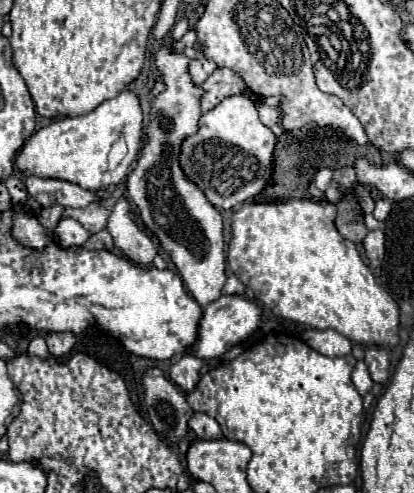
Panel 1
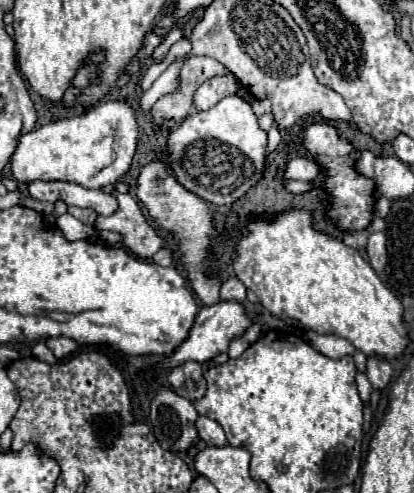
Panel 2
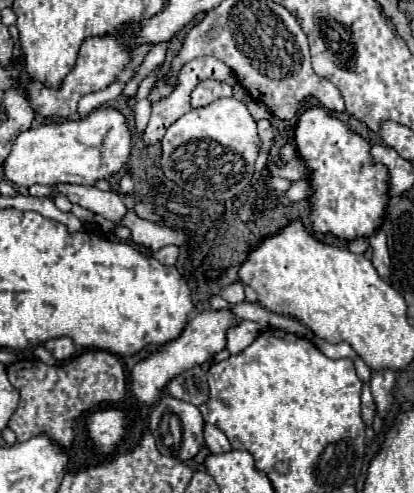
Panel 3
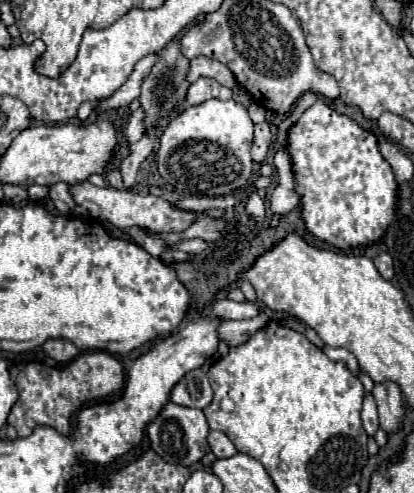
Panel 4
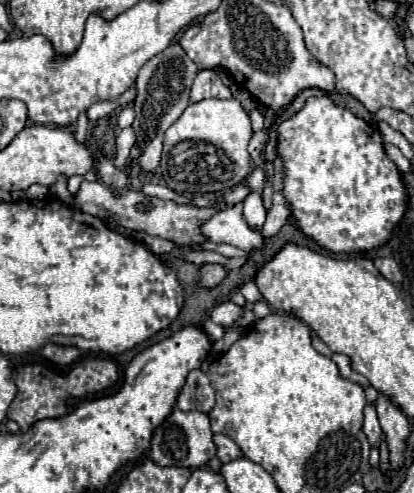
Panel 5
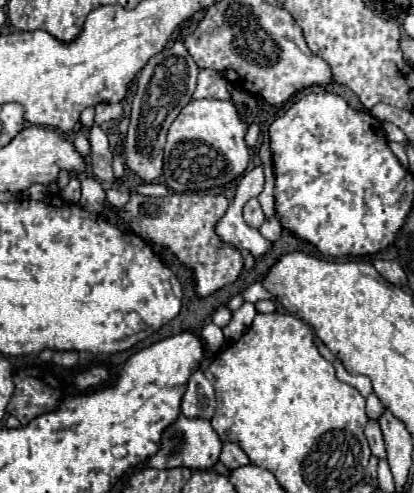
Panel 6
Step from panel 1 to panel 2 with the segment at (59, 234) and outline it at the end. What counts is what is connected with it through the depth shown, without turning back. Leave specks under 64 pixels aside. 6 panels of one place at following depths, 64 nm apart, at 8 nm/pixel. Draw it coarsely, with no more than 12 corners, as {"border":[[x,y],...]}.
{"border":[[68,212],[56,224],[68,240],[90,238],[96,232]]}

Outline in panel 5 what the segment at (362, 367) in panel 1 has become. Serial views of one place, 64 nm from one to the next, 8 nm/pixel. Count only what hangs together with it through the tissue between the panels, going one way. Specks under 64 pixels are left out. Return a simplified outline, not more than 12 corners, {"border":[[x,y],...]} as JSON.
{"border":[[374,404],[364,410],[364,434],[372,448],[382,442]]}

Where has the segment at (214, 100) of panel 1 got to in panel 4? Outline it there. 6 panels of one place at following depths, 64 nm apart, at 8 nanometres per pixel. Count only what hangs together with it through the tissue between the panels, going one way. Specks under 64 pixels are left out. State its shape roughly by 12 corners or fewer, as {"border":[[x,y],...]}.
{"border":[[202,76],[190,84],[186,102],[230,98],[232,92]]}

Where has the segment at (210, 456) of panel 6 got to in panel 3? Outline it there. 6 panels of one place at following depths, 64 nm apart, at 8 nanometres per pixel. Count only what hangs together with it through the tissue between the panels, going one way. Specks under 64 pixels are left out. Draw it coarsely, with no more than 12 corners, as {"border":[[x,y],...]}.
{"border":[[164,396],[148,418],[156,448],[176,460],[204,448],[194,404]]}

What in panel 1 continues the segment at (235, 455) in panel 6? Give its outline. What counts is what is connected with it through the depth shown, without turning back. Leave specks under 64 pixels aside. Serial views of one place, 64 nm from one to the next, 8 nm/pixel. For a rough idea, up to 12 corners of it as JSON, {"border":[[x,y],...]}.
{"border":[[194,412],[188,424],[202,440],[220,440],[222,430],[208,414]]}

